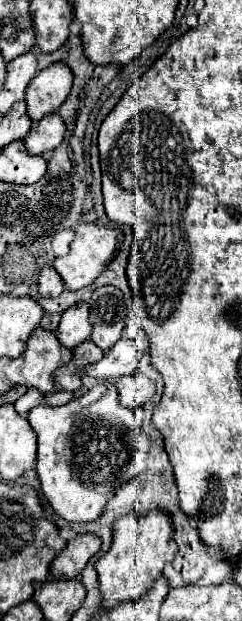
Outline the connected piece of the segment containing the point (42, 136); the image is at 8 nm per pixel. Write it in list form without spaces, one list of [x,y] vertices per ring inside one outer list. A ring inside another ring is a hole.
[[[51,113],[31,127],[29,135],[25,137],[25,147],[31,155],[45,155],[47,151],[59,147],[63,137],[65,137],[65,123],[57,113]]]

